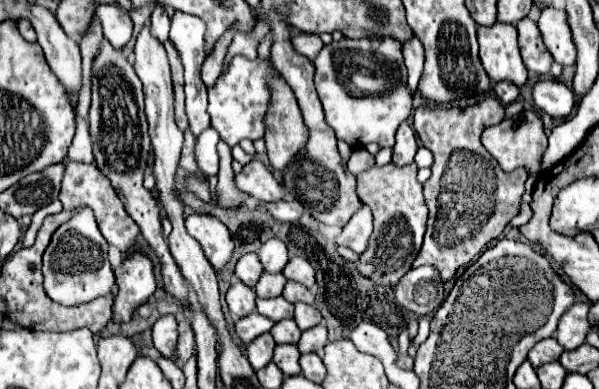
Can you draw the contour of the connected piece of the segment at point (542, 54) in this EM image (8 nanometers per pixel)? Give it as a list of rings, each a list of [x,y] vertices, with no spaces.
[[[522,19],[518,21],[516,29],[518,29],[518,47],[520,47],[526,69],[536,75],[546,75],[554,59],[544,47],[536,23],[530,19]]]

